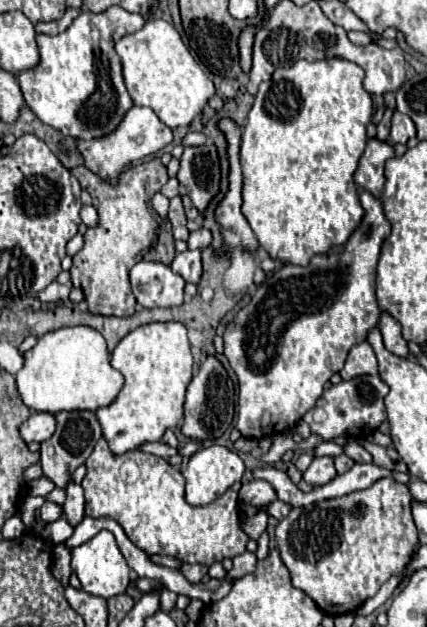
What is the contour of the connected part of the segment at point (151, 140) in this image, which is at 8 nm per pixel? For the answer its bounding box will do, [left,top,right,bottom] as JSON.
[75,106,173,186]

